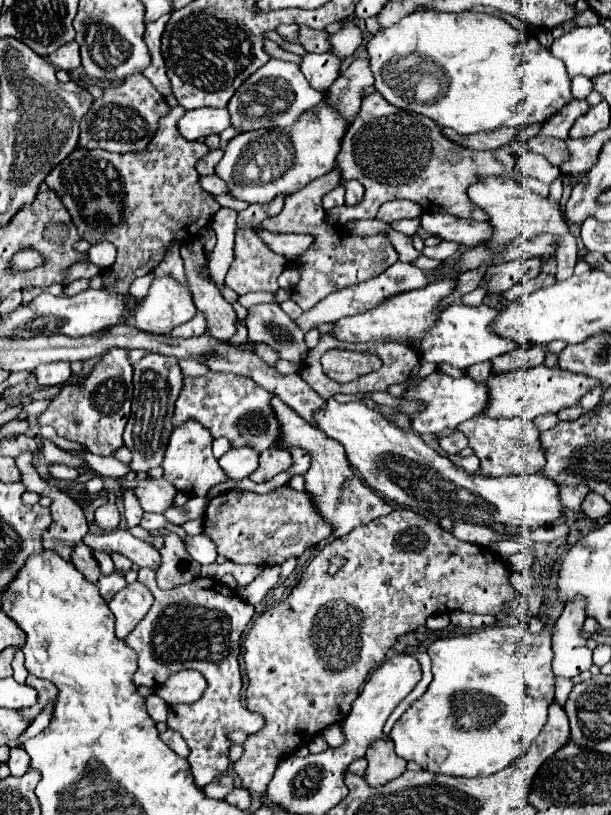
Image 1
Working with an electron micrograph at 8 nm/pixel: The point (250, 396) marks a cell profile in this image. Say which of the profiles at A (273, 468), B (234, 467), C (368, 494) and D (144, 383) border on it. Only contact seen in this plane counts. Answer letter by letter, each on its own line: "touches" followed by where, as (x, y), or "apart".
A: touches (268, 448)
B: touches (247, 445)
C: touches (276, 419)
D: touches (175, 403)

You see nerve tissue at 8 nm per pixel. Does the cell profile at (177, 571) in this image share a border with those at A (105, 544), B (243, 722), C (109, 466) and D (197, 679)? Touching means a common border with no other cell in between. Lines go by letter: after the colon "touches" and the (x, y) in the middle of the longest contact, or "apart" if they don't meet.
A: touches (160, 560)
B: touches (175, 586)
C: apart
D: apart

